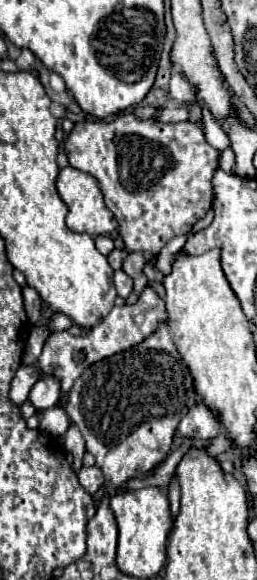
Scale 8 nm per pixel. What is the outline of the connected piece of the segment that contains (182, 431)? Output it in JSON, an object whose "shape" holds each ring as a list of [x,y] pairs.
{"shape":[[[196,403],[180,421],[178,425],[178,435],[188,437],[192,441],[210,441],[216,437],[216,433],[220,431],[218,425],[218,417],[214,411],[206,409],[206,405]]]}

